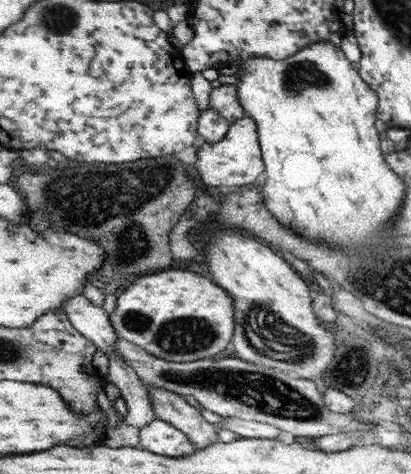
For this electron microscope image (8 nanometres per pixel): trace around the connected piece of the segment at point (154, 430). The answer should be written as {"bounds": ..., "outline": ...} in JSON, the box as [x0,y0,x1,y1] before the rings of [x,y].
{"bounds":[139,418,198,458],"outline":[[[156,418],[139,429],[139,441],[148,452],[172,458],[188,456],[198,450],[187,433],[168,424],[168,421]]]}

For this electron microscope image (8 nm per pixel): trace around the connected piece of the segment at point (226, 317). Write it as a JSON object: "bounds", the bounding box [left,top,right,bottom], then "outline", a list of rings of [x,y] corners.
{"bounds":[109,270,234,362],"outline":[[[186,270],[144,276],[120,289],[109,319],[118,338],[169,362],[211,359],[228,348],[234,334],[232,298],[212,280]]]}

